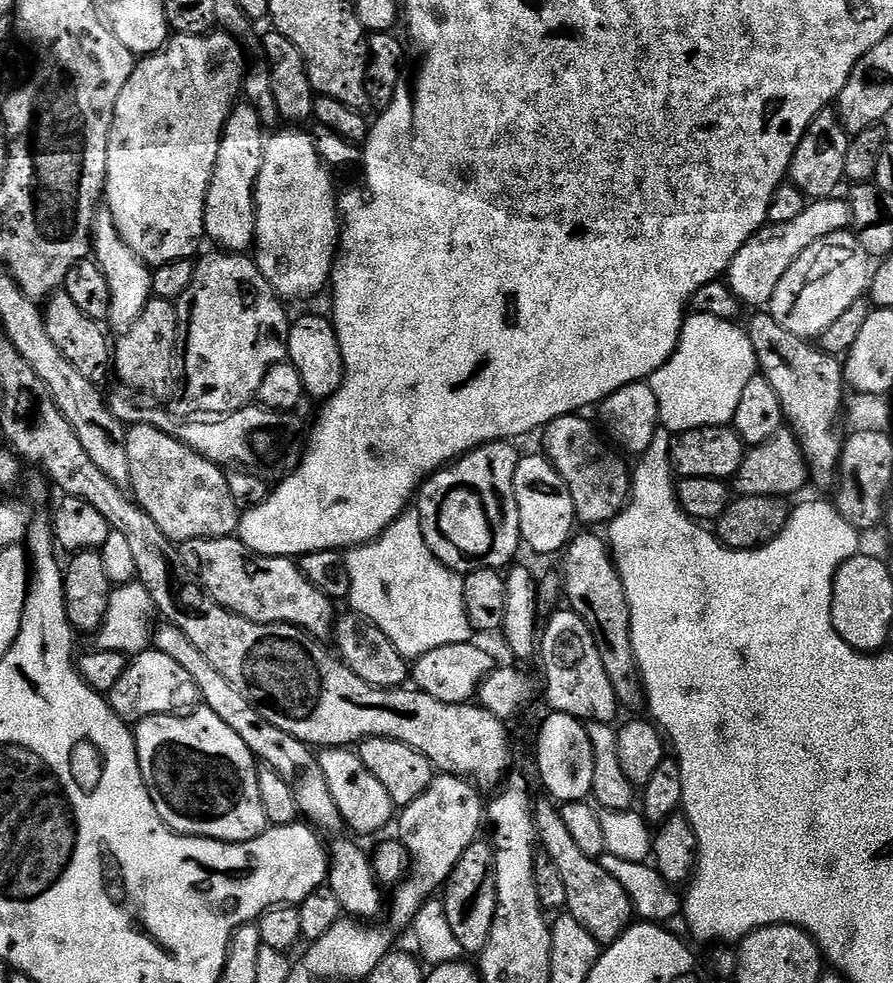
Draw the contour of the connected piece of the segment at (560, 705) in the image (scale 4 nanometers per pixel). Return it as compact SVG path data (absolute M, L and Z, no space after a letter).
M563 611L554 613L538 636L538 661L544 667L544 692L548 695L549 709L552 712L570 714L574 719L588 724L612 724L616 711L621 711L622 705L614 694L614 686L610 686L610 678L606 678L602 658L598 658L594 634L590 634L590 626L586 626L586 622L582 622L576 612Z

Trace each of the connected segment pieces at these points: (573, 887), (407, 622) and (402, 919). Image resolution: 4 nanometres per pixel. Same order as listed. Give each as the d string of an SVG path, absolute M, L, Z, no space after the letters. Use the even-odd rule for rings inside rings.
M537 799L534 804L538 844L566 886L566 912L577 919L599 945L613 944L633 923L632 902L618 881L603 869L599 859L584 856L582 850L574 846L574 840L562 822L560 808L551 799L543 799Z
M404 511L381 536L347 549L344 562L348 571L351 611L378 626L378 630L382 630L382 634L394 642L398 654L402 654L405 660L414 662L422 654L438 650L438 646L467 644L473 639L474 633L466 618L461 573L452 572L445 564L438 562L438 558L434 558L422 534L419 511Z
M440 774L433 779L422 798L414 798L414 802L403 805L401 812L404 813L398 816L398 839L408 852L410 871L390 896L394 927L407 929L411 925L425 902L433 899L447 884L448 875L454 870L458 858L466 854L470 845L477 843L486 811L485 801L480 801L479 795L481 793L475 784L460 776Z

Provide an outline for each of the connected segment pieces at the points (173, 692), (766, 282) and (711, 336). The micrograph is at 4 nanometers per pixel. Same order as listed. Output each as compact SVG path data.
M145 650L131 657L126 674L118 678L114 690L106 693L106 699L114 714L132 726L151 716L189 716L202 704L194 678L190 678L174 658L155 650Z
M829 198L805 203L798 218L781 224L768 224L755 232L750 242L746 242L742 250L738 250L738 254L734 254L734 262L730 262L726 273L728 288L738 297L741 305L748 307L749 304L750 307L756 308L752 310L763 309L760 308L763 304L764 307L771 305L774 290L778 282L782 282L782 274L786 274L786 270L794 266L796 259L807 248L814 246L814 242L830 234L845 231L851 222L852 211L848 208L847 199Z
M710 314L689 315L674 354L650 378L657 399L659 423L672 434L719 424L731 425L742 389L757 374L754 346L739 323L710 318Z

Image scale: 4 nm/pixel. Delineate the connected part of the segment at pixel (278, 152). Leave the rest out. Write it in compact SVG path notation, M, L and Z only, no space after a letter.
M288 126L285 132L269 135L264 142L262 170L256 179L256 239L254 259L262 278L281 298L312 296L325 291L332 275L332 265L340 239L338 192L332 189L329 169L316 150L311 135L299 132L299 127Z

